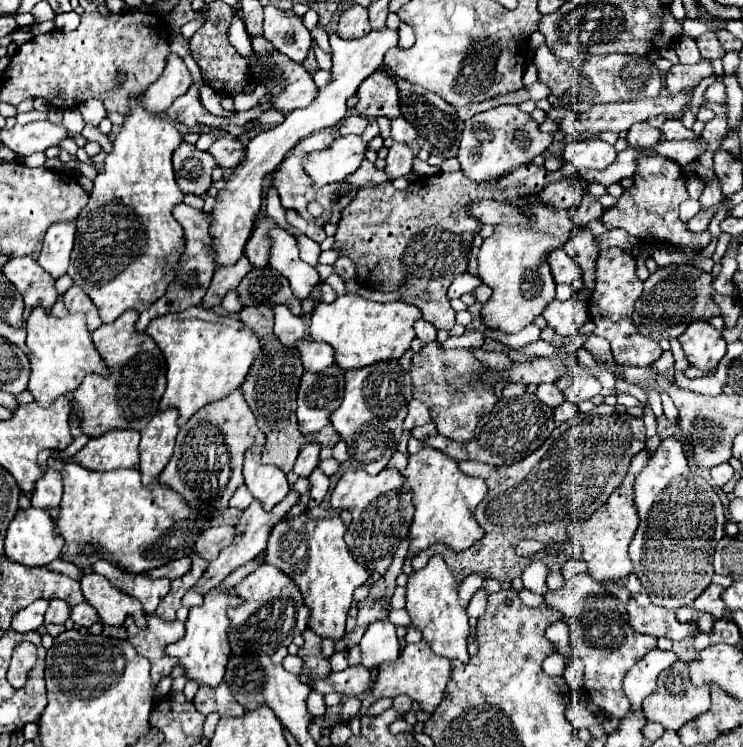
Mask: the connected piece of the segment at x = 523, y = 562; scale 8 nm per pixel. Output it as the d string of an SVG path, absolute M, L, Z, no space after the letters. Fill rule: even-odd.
M577 412L569 422L557 426L551 436L525 460L511 466L487 466L481 462L459 462L459 470L467 476L483 478L489 486L487 496L475 510L477 524L485 530L483 540L473 544L465 552L453 552L445 546L437 550L445 564L451 568L455 580L461 584L469 574L481 574L483 578L495 578L499 582L513 580L523 574L523 570L539 558L551 568L547 576L547 586L557 590L563 586L561 566L565 562L563 554L555 552L553 546L569 544L567 526L577 520L587 520L599 506L607 502L611 492L623 482L631 458L645 448L645 426L641 418L629 414L583 414ZM525 538L535 538L549 548L531 558L515 556L517 542Z

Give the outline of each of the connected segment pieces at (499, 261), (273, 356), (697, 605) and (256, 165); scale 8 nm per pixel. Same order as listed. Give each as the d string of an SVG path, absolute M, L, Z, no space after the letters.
M539 196L527 198L521 210L531 220L527 226L495 226L495 234L485 238L479 250L479 278L493 290L491 298L481 308L481 318L487 328L501 330L503 334L517 334L533 324L555 298L555 282L545 256L561 248L575 226L569 218L569 210L547 208L541 204Z
M267 306L241 308L237 312L237 318L243 320L243 324L247 324L247 328L251 328L251 332L255 332L263 340L263 356L251 364L251 370L249 370L245 382L241 384L243 398L247 400L249 408L255 412L259 430L267 438L263 454L261 454L261 462L279 466L287 474L293 470L293 464L299 456L299 448L303 448L303 444L313 442L313 444L319 444L321 448L323 446L333 448L339 442L339 434L335 432L335 428L331 428L331 424L325 426L323 430L319 430L317 438L299 432L297 416L295 416L295 398L297 398L299 380L301 380L305 370L301 366L299 352L295 348L283 346L277 340L277 336L273 334L273 312L271 312L271 308L267 308Z
M711 584L711 586L693 602L693 608L699 610L699 612L711 614L713 620L727 618L727 610L725 610L725 606L723 606L721 594L723 594L723 588L717 586L717 584Z
M383 28L383 30L371 30L367 36L357 38L357 40L343 40L337 34L331 34L331 48L333 48L333 68L331 68L331 82L323 88L319 88L319 96L307 106L307 108L299 108L293 110L285 116L285 122L269 128L265 132L259 132L247 146L243 164L239 164L239 168L233 170L233 174L229 176L227 184L223 190L219 190L217 194L217 202L213 206L213 222L211 222L211 240L215 244L215 266L223 266L223 264L235 264L235 260L239 260L239 256L243 256L245 244L251 236L253 230L253 222L255 216L259 212L261 206L261 188L263 188L263 180L267 174L271 174L281 160L287 156L287 152L305 136L319 132L323 128L331 128L337 122L341 122L345 118L347 112L347 98L353 96L359 88L359 84L371 76L371 72L375 72L381 64L383 64L383 56L389 48L395 48L399 42L399 34Z

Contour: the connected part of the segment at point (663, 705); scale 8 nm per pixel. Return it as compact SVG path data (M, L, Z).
M683 662L673 664L671 668L663 670L657 678L657 688L655 692L643 702L643 714L647 716L647 720L661 724L665 730L679 730L683 724L687 724L689 720L697 718L699 714L709 710L709 688L695 688L689 680L689 672L687 666Z

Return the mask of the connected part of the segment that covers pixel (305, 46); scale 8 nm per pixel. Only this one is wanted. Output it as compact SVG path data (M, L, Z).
M265 6L263 36L275 46L275 50L289 56L293 62L303 62L311 50L311 32L303 26L303 20L277 10L275 6Z

